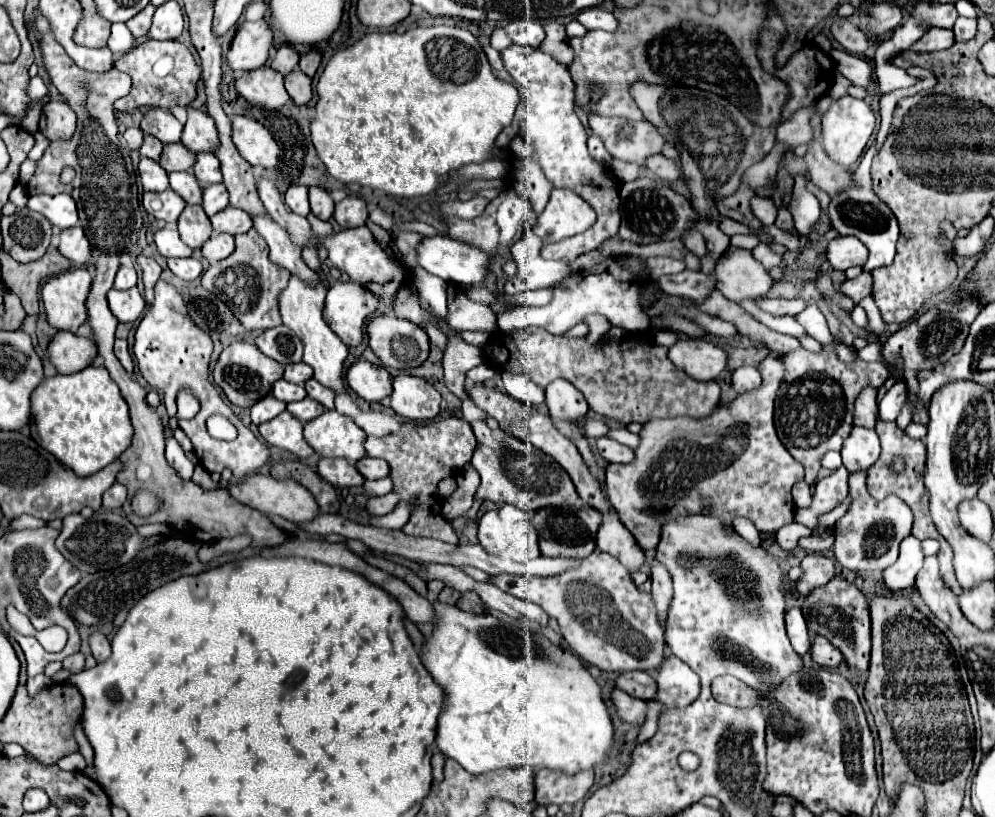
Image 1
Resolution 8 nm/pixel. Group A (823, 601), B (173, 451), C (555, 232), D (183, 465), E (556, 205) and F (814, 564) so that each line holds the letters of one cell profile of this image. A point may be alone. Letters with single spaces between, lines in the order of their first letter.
A
B D
C E
F

